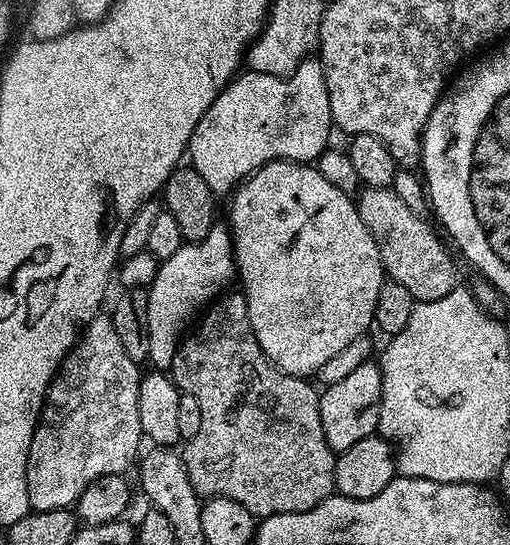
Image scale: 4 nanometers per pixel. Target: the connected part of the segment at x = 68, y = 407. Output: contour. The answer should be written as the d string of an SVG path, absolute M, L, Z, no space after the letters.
M97 316L89 320L48 385L48 394L40 409L40 421L36 423L36 431L30 440L26 484L28 505L33 511L75 507L76 501L91 482L102 476L124 474L127 466L137 461L136 449L142 443L138 412L141 377L141 367L126 356L126 348L122 348L122 340L118 340L118 332L114 332L111 317Z

